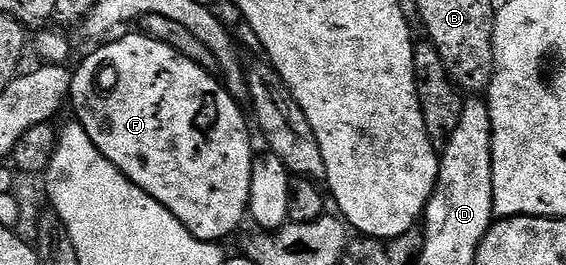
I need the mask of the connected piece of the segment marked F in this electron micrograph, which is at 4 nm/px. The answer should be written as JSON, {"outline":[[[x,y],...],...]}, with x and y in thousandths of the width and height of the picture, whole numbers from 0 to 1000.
{"outline":[[[242,125],[242,132],[221,132],[201,162],[186,162],[173,192],[161,196],[138,253],[133,253],[120,366],[120,385],[125,404],[129,389],[129,419],[136,430],[131,434],[134,460],[143,468],[154,517],[161,517],[168,562],[175,562],[175,577],[182,577],[182,592],[189,592],[189,608],[203,619],[237,698],[290,774],[343,894],[367,917],[392,909],[390,902],[401,898],[426,838],[435,838],[443,728],[443,638],[451,596],[447,540],[440,528],[440,479],[433,468],[433,434],[426,423],[424,396],[419,392],[424,385],[406,358],[382,294],[380,302],[376,294],[371,272],[345,245],[345,230],[330,230],[330,215],[309,200],[302,170],[288,170],[254,125]]]}

